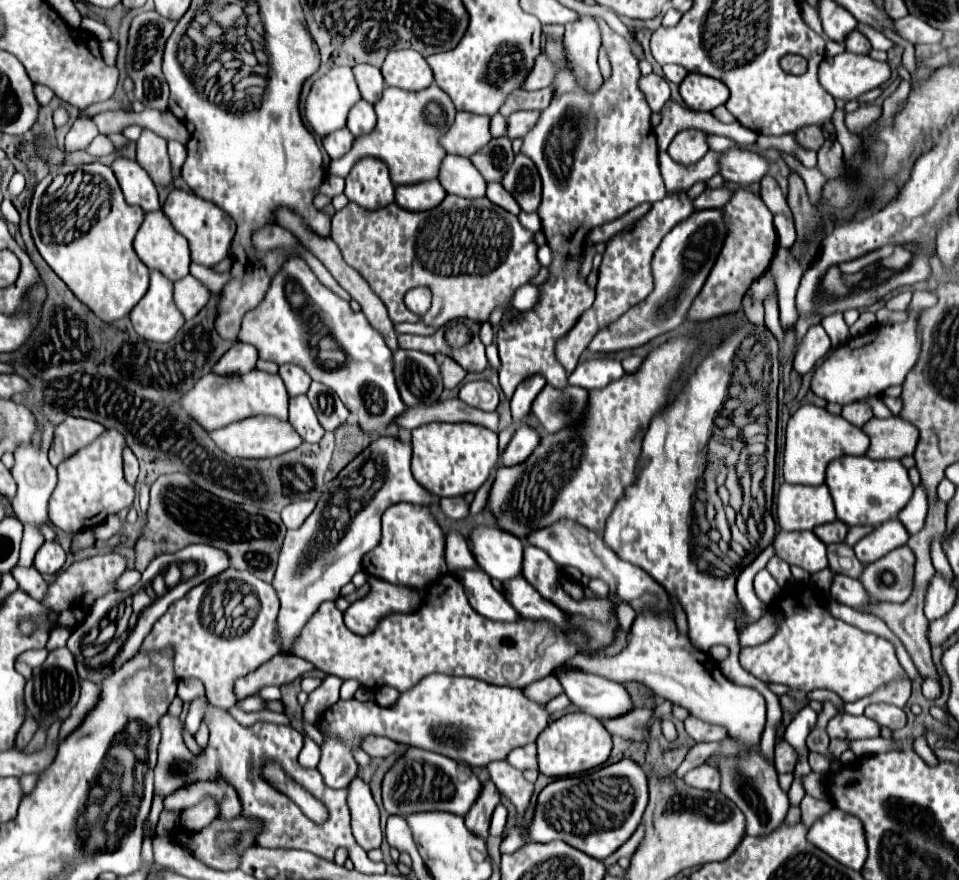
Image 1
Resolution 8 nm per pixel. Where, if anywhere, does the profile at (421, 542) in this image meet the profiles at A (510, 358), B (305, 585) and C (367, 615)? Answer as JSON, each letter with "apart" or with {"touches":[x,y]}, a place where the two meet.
{"A":"apart","B":{"touches":[384,511]},"C":{"touches":[393,583]}}

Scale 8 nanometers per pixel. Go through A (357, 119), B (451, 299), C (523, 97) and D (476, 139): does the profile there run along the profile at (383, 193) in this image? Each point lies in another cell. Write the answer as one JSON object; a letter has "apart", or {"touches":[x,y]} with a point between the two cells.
{"A":"apart","B":{"touches":[370,209]},"C":"apart","D":"apart"}

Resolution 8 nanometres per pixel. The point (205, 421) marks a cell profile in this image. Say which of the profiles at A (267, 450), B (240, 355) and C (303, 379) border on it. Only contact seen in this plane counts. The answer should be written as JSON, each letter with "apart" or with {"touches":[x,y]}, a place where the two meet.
{"A":{"touches":[250,417]},"B":{"touches":[231,375]},"C":{"touches":[284,384]}}

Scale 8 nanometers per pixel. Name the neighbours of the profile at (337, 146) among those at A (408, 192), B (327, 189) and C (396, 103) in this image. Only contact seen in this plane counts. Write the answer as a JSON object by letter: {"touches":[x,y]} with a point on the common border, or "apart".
{"A":"apart","B":"apart","C":{"touches":[346,153]}}

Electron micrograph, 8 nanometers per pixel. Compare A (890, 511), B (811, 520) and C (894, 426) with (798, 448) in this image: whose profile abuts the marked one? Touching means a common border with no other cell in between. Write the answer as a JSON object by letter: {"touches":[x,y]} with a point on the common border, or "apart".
{"A":{"touches":[839,457]},"B":{"touches":[803,483]},"C":{"touches":[869,439]}}

